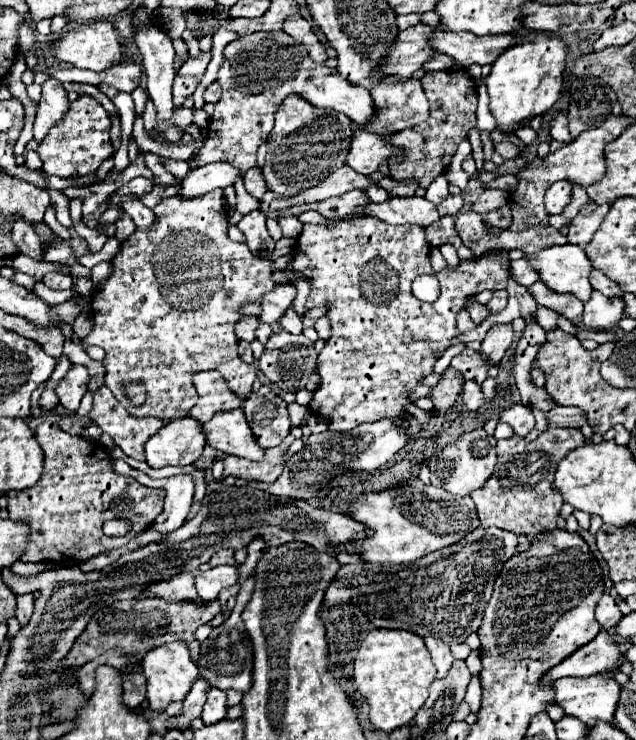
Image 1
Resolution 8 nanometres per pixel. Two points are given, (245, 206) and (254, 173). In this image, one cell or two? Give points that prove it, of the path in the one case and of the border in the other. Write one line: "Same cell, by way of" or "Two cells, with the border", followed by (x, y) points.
Two cells, with the border (243, 175), (244, 186), (247, 193), (250, 196), (253, 196), (253, 198), (257, 198), (257, 200), (261, 201)

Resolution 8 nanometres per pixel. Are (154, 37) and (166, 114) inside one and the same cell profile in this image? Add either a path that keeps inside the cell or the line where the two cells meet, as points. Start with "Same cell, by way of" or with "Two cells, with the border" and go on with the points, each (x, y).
Same cell, by way of (163, 77)

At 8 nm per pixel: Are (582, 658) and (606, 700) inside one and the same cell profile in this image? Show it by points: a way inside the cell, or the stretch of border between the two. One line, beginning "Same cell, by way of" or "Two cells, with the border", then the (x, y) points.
Two cells, with the border (551, 685), (556, 680), (558, 680), (558, 678), (587, 678), (588, 676), (593, 676), (594, 674), (610, 673)

